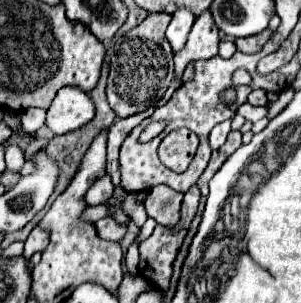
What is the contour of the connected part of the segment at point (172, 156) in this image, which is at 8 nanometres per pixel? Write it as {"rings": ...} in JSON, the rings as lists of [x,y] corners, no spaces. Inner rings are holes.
{"rings":[[[173,130],[159,146],[159,158],[165,166],[177,173],[183,173],[189,166],[199,138],[191,130]]]}

